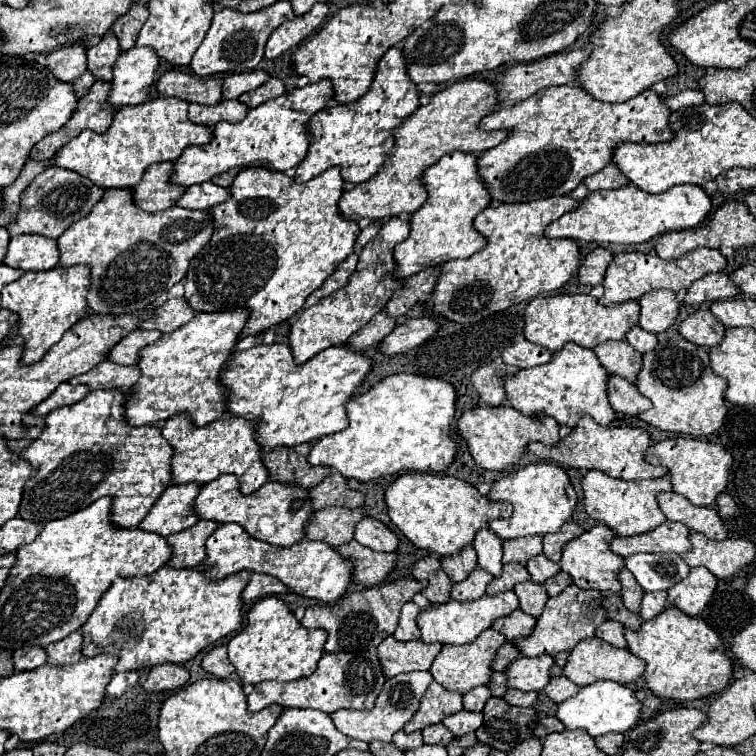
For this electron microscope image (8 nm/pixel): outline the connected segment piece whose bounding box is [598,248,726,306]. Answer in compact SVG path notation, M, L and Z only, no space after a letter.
M698 248L694 252L688 252L686 256L678 260L662 260L652 254L642 254L642 252L620 252L614 254L612 264L606 268L604 276L604 296L598 298L598 304L618 304L624 300L638 300L642 294L650 290L686 290L690 288L692 282L698 278L710 274L710 272L722 272L726 268L726 258L718 250L708 250L708 248Z

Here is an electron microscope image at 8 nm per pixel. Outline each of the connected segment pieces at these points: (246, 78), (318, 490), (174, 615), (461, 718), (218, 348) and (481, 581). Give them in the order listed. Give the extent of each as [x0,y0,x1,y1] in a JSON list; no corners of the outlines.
[[222,70,270,100],[310,472,364,512],[80,566,250,672],[442,712,482,736],[124,308,248,428],[452,568,494,600]]

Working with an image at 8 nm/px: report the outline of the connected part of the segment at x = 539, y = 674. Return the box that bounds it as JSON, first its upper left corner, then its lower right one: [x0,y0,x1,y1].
[506,654,554,692]

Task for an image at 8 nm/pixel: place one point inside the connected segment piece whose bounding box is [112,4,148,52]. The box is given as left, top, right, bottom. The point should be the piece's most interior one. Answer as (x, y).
(126, 29)

